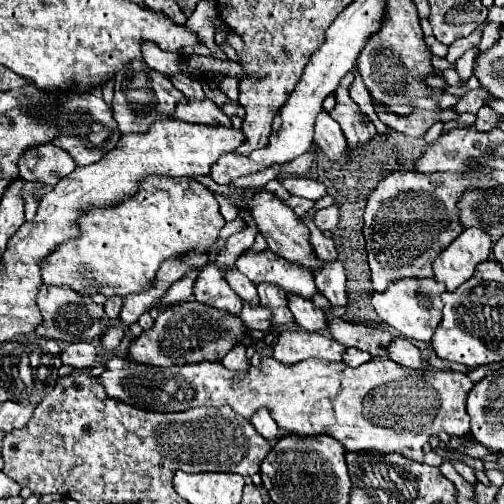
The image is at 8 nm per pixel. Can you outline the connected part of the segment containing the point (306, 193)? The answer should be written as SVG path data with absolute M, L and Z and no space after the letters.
M285 176L281 178L283 186L293 194L293 196L301 196L301 198L309 198L309 200L319 200L323 196L327 196L327 188L325 184L311 180L311 178L297 178L297 176Z

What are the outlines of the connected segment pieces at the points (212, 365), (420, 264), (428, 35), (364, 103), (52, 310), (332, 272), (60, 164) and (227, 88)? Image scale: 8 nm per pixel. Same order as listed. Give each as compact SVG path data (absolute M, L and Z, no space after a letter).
M121 356L107 360L105 370L97 376L105 394L115 396L115 400L125 400L135 408L145 408L153 412L181 412L193 406L231 406L239 416L251 418L253 412L267 408L277 426L289 434L315 436L327 434L343 444L349 450L377 450L383 454L399 452L409 460L423 462L423 444L439 432L451 436L469 434L469 414L465 412L467 392L473 388L473 382L453 370L413 370L405 368L389 358L371 358L369 362L351 368L343 362L327 362L321 358L309 358L297 364L281 364L271 356L261 358L261 366L249 366L247 372L227 370L221 362L197 362L183 366L159 368L151 364L137 364Z
M477 168L475 172L481 172L483 176L477 180L465 180L465 178L461 178L461 172L435 172L435 174L393 172L377 184L377 188L371 192L369 202L367 202L365 226L363 226L375 292L383 292L393 280L431 278L433 276L431 258L439 256L457 238L457 234L463 232L463 228L457 220L457 208L455 208L457 196L461 196L463 190L469 190L469 188L493 188L493 186L497 186L495 180L487 178L491 168Z
M423 18L423 20L421 20L421 28L423 28L423 38L425 38L427 48L429 48L435 56L443 58L443 56L447 54L447 46L445 46L445 44L441 44L441 42L433 36L433 32L431 32L431 24L429 24L429 20L427 20L427 18Z
M357 63L354 64L352 72L355 76L355 79L348 87L350 97L358 104L361 111L372 121L377 132L380 134L386 134L388 128L376 115L371 101L371 95L362 81Z
M41 286L39 296L37 296L37 306L43 314L43 324L35 330L39 336L47 336L53 340L63 340L63 342L91 342L109 328L111 320L107 318L103 306L91 302L91 298L83 298L77 292L73 292L67 286Z
M319 260L321 268L315 270L315 284L323 296L329 298L333 306L345 306L347 294L345 294L345 268L341 260Z
M39 144L37 148L29 148L21 154L19 172L25 172L25 180L43 182L43 184L57 184L63 176L75 170L73 158L53 146L53 144Z
M225 76L219 88L227 94L227 97L234 102L238 102L239 98L239 80L232 76Z

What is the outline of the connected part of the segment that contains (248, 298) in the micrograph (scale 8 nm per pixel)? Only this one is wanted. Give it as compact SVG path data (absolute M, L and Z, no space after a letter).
M233 268L231 272L227 272L225 280L227 280L227 284L243 298L243 302L249 302L249 304L257 304L257 302L259 302L257 288L255 288L239 270Z

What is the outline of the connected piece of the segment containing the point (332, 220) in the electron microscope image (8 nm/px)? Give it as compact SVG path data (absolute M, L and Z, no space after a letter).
M329 206L329 208L323 208L315 214L315 224L321 228L321 230L329 230L329 232L335 232L337 226L339 226L339 218L341 218L341 208L335 208Z

